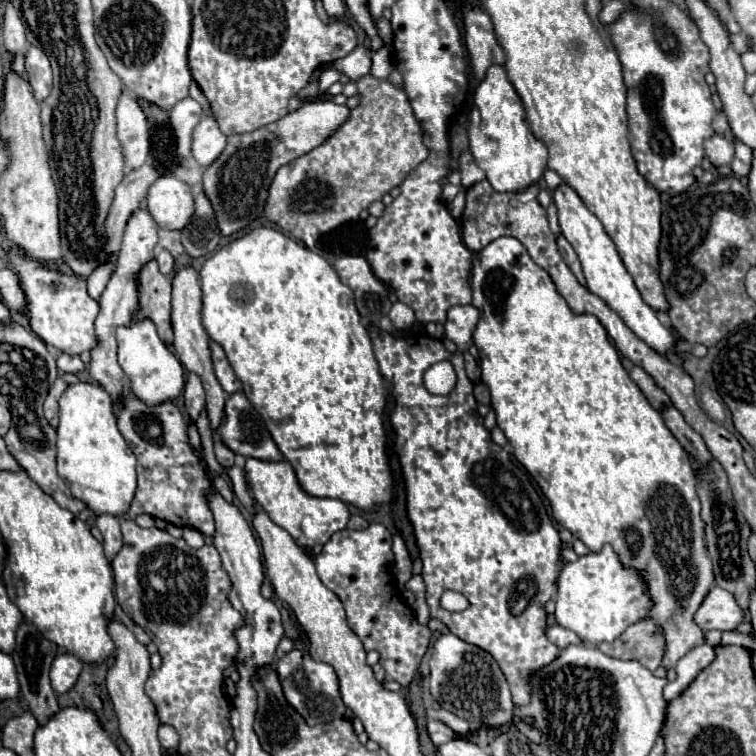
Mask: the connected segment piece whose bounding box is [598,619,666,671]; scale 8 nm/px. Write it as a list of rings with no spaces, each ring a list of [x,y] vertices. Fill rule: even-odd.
[[[642,619],[630,625],[614,643],[600,643],[598,649],[616,659],[642,661],[650,671],[656,671],[666,653],[666,639],[652,619]]]

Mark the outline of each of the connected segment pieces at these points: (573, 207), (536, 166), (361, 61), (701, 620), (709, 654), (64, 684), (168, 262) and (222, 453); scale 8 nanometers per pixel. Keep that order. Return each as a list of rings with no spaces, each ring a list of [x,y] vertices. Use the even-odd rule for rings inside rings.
[[[560,183],[554,191],[552,191],[552,201],[554,205],[558,207],[558,221],[560,221],[560,229],[562,229],[562,235],[568,239],[568,243],[574,247],[580,263],[582,263],[582,271],[584,271],[584,277],[586,277],[586,283],[588,283],[588,289],[598,295],[612,311],[616,311],[622,321],[644,341],[648,343],[652,349],[660,351],[660,353],[668,353],[672,351],[674,347],[674,341],[676,341],[676,335],[672,335],[656,317],[654,309],[648,307],[630,273],[626,271],[618,251],[616,251],[616,245],[614,241],[608,237],[608,233],[604,231],[602,223],[598,221],[598,217],[594,213],[590,213],[586,209],[586,205],[582,203],[582,199],[578,197],[578,193],[568,185],[568,183]]]
[[[492,65],[486,71],[484,81],[474,93],[474,109],[470,111],[470,151],[478,167],[484,169],[486,179],[500,193],[518,191],[530,183],[536,183],[548,163],[548,149],[542,139],[538,139],[526,121],[524,105],[510,83],[504,67]]]
[[[358,45],[352,53],[348,53],[346,57],[342,57],[342,59],[338,59],[334,63],[334,67],[338,71],[342,71],[344,75],[350,77],[350,81],[358,81],[360,77],[368,75],[370,73],[370,65],[372,65],[370,51],[366,47],[362,47],[362,45]]]
[[[712,587],[704,597],[702,605],[694,613],[694,623],[700,629],[736,629],[744,621],[744,613],[734,601],[732,593],[726,593],[722,587]]]
[[[698,645],[694,647],[692,651],[688,651],[684,657],[678,659],[676,663],[676,673],[678,673],[678,679],[668,683],[664,687],[664,699],[666,701],[672,701],[674,697],[678,697],[688,685],[690,681],[714,659],[714,647],[710,645]]]
[[[62,653],[54,659],[50,669],[50,681],[56,693],[66,693],[78,679],[82,671],[82,661],[70,653]]]
[[[166,249],[156,251],[156,261],[158,261],[158,267],[160,267],[162,275],[168,275],[172,271],[172,267],[174,267],[174,257]]]
[[[220,439],[214,441],[214,451],[216,451],[216,459],[220,461],[220,465],[224,465],[224,467],[234,465],[234,453]]]

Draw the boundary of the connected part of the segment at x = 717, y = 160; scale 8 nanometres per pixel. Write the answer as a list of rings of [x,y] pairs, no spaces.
[[[712,135],[704,141],[704,151],[708,155],[708,159],[712,161],[712,165],[730,165],[732,157],[734,157],[734,145],[728,137],[722,135]]]

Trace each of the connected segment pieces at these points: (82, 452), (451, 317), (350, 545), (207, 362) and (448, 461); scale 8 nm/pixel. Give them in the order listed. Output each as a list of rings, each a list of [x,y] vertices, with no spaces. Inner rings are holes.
[[[88,381],[68,385],[60,397],[58,475],[68,483],[72,495],[84,501],[96,515],[122,515],[136,491],[136,457],[116,427],[110,393]]]
[[[458,305],[448,309],[448,319],[444,323],[446,337],[452,339],[460,351],[466,351],[472,345],[472,331],[478,323],[478,309],[472,305]]]
[[[372,523],[364,531],[342,529],[330,537],[314,563],[320,581],[344,603],[348,625],[358,635],[364,649],[380,653],[378,663],[386,671],[386,681],[396,681],[402,687],[408,687],[416,677],[432,631],[418,623],[414,611],[404,603],[402,593],[394,587],[392,533],[380,523]]]
[[[192,267],[180,269],[172,283],[172,329],[174,329],[174,353],[188,371],[200,375],[204,389],[206,389],[206,409],[210,417],[210,427],[216,429],[222,421],[222,405],[228,393],[220,387],[212,371],[212,359],[210,359],[210,349],[208,349],[210,337],[202,325],[202,291],[198,283],[198,273]]]
[[[372,329],[372,333],[380,371],[390,381],[392,397],[396,401],[390,413],[390,423],[396,433],[396,451],[406,479],[408,517],[414,525],[414,535],[424,563],[422,577],[426,583],[430,617],[440,619],[450,633],[462,641],[488,651],[506,675],[514,705],[528,705],[532,699],[530,675],[550,665],[560,653],[560,649],[546,637],[548,615],[544,609],[556,593],[556,581],[564,567],[558,529],[552,525],[530,477],[514,465],[508,451],[490,439],[490,431],[484,427],[484,419],[476,411],[478,405],[472,395],[472,383],[464,373],[462,353],[448,353],[442,341],[428,335],[394,337],[380,329]],[[438,361],[450,361],[456,369],[456,387],[448,395],[432,395],[422,383],[424,371]],[[446,589],[462,593],[470,603],[468,609],[460,613],[442,609],[440,595]]]

